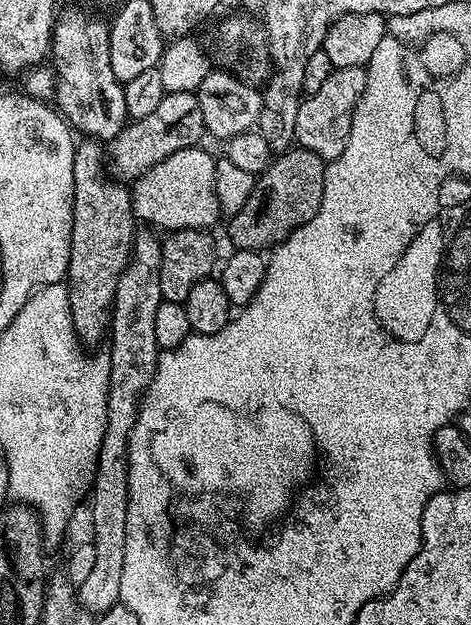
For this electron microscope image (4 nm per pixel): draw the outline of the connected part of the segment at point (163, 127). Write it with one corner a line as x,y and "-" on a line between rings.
186,91
185,93
169,93
161,101
161,105
157,105
157,109
153,109
153,113
149,113
149,117
130,120
127,126
121,129
121,133
117,133
117,137
110,139
110,170
120,180
134,181
149,169
153,169
153,165
165,161
165,157
173,157
173,153
177,153
181,149
189,149
190,147
196,146
200,142
199,138
204,138
204,135
205,128
203,126
203,118
201,117
201,105
199,104
198,94
190,91

